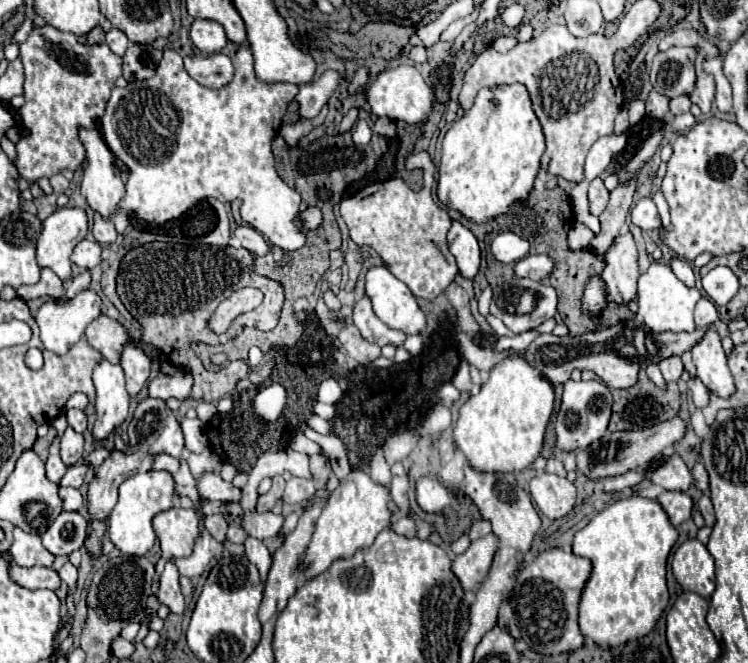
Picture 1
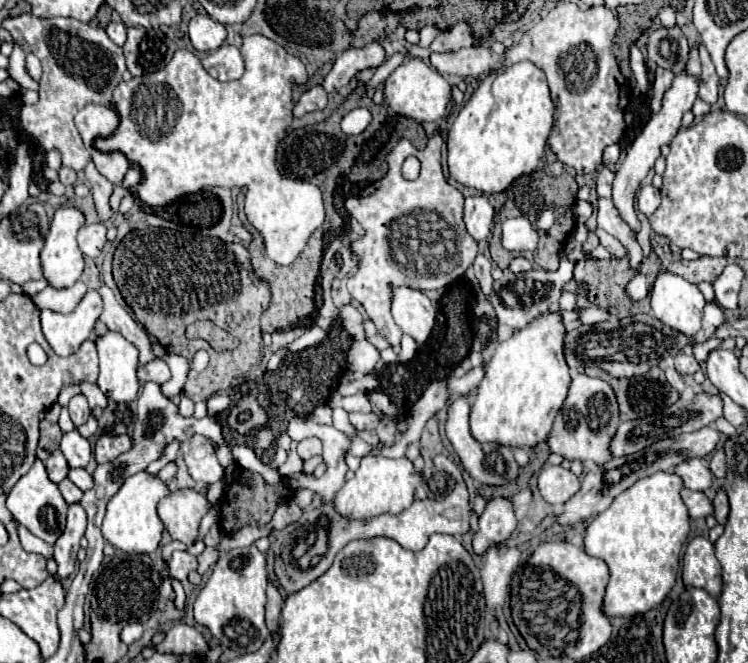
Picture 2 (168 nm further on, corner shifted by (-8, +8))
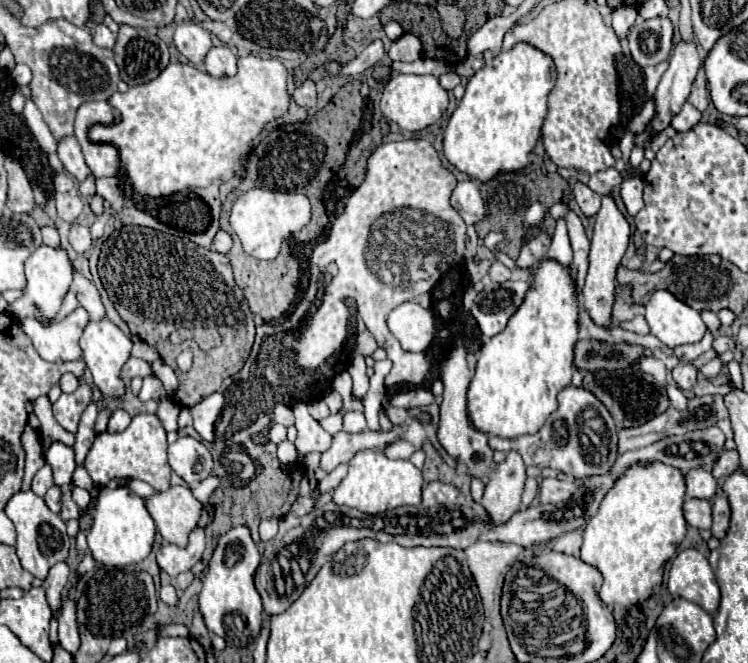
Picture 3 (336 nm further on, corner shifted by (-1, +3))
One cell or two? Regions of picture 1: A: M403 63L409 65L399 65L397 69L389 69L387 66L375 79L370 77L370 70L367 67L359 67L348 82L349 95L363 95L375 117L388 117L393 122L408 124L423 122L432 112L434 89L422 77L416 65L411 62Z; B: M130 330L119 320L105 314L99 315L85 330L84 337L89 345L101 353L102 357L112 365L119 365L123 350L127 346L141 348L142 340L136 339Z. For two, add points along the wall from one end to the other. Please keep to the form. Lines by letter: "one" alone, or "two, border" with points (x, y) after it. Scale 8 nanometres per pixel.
A: one
B: one

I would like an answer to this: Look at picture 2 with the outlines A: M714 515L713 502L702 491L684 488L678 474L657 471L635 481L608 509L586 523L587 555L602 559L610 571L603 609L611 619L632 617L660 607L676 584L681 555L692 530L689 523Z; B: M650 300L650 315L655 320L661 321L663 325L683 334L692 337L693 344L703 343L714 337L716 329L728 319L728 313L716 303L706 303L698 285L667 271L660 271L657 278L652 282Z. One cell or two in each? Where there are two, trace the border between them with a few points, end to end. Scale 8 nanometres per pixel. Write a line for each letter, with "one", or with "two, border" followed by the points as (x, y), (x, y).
A: two, border (683, 487), (679, 492), (679, 496), (691, 521)
B: two, border (706, 303), (701, 317), (701, 326), (692, 338)

